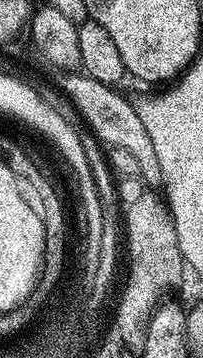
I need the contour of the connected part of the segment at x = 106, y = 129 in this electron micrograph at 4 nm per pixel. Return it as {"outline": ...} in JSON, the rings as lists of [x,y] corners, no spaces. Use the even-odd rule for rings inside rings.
{"outline":[[[85,72],[64,73],[59,86],[65,97],[73,103],[76,112],[79,114],[82,125],[91,126],[91,130],[107,145],[107,148],[122,148],[137,160],[139,178],[144,183],[162,183],[161,164],[157,164],[157,151],[153,149],[153,140],[149,140],[149,132],[145,124],[141,124],[139,107],[133,101],[130,102],[114,86],[101,84],[101,80],[93,80]],[[79,73],[79,74],[77,74]]]}

